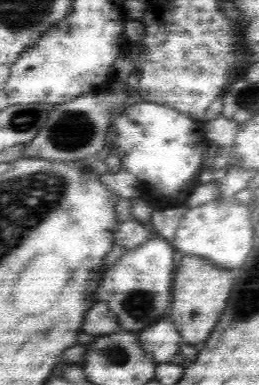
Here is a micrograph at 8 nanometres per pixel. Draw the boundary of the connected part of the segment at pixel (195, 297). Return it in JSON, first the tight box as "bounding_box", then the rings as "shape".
{"bounding_box":[169,254,235,347],"shape":[[[195,254],[183,256],[178,264],[174,272],[173,300],[170,304],[169,315],[181,336],[182,343],[191,345],[199,343],[197,345],[199,347],[211,335],[227,305],[227,297],[235,283],[235,271],[215,266],[211,264],[209,258],[201,258]]]}

